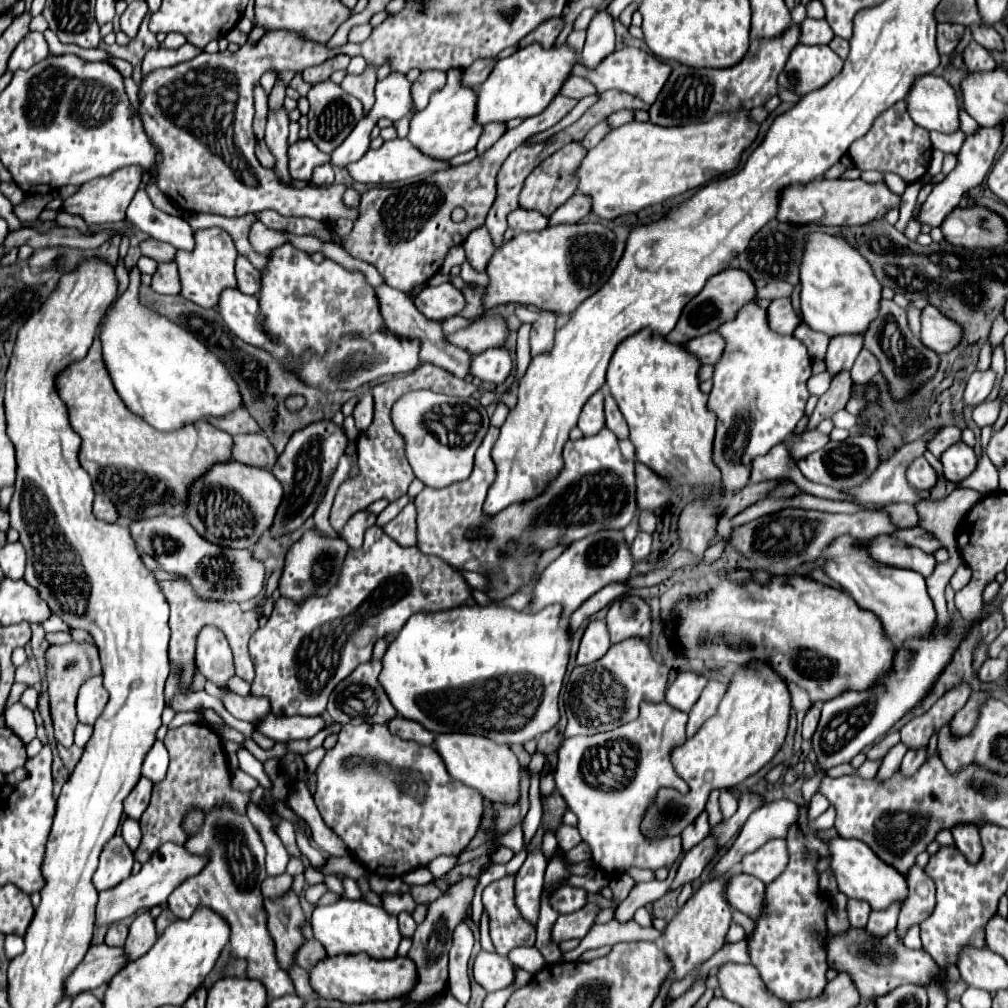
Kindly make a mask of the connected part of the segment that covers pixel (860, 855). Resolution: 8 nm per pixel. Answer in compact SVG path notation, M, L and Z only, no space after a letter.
M804 829L804 833L808 835L808 849L818 851L822 857L832 855L832 869L834 869L836 879L838 879L838 889L846 897L860 899L860 901L870 903L870 907L874 911L880 911L884 907L890 907L896 901L904 903L904 899L908 899L908 883L906 883L906 877L900 875L900 871L896 871L892 865L884 863L864 841L836 837L828 845L824 845L812 831Z

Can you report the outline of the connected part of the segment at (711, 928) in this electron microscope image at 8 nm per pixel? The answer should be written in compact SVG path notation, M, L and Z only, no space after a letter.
M728 877L720 879L710 879L706 881L698 893L694 893L684 907L674 915L674 919L666 925L662 931L664 939L664 951L672 963L674 979L684 979L688 973L692 973L698 965L708 961L722 945L724 945L724 935L730 927L732 921L732 909L724 899L724 883Z

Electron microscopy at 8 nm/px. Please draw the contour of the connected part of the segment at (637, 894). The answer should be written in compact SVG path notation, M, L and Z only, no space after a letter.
M680 859L670 867L670 873L668 873L668 879L666 881L650 881L650 883L636 883L636 887L630 891L630 895L618 905L616 909L616 919L618 921L630 921L630 917L634 915L634 911L638 907L644 907L646 903L650 901L656 901L660 899L662 895L668 893L670 885L672 885L672 879L676 877L676 867L680 865Z

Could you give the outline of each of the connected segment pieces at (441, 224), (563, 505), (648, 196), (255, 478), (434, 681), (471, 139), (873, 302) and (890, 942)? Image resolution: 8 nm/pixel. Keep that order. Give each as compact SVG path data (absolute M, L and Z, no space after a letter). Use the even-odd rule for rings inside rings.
M558 93L542 113L524 119L514 129L508 129L496 145L492 145L486 153L472 159L470 163L448 167L406 187L370 189L362 193L360 217L354 223L352 233L342 237L344 249L352 257L374 265L384 277L386 285L394 289L410 291L414 285L426 283L440 271L448 251L456 245L462 245L472 229L484 225L486 213L496 197L496 173L504 159L528 137L554 127L574 109L576 103L578 99L568 99ZM454 207L466 209L468 215L462 223L454 223L450 219Z
M498 427L488 429L482 445L476 451L474 471L468 479L442 489L426 487L414 499L418 509L418 549L422 553L436 555L460 571L500 575L502 557L522 563L534 553L542 553L556 545L568 547L576 539L584 539L596 531L622 531L636 519L638 507L634 463L620 455L618 437L608 429L602 429L592 437L568 441L562 451L562 471L548 481L542 493L524 503L508 505L506 511L496 515L486 515L482 505L496 479L492 447L498 435ZM470 529L478 531L474 539L466 537Z
M748 111L734 115L720 113L706 123L660 127L652 123L630 121L610 131L592 147L574 171L578 193L592 199L592 213L600 219L616 219L626 213L638 213L670 197L698 189L710 179L734 171L742 151L752 145L758 125L748 119Z
M238 461L218 463L192 485L186 519L210 543L232 549L252 549L258 539L272 529L282 497L280 481L270 471L248 467Z
M462 605L448 611L412 615L388 645L378 679L398 715L418 721L428 731L476 733L510 745L526 743L558 723L558 695L566 665L568 627L560 619L560 605L548 605L538 613L496 605Z
M448 69L446 85L430 97L426 109L416 113L410 119L408 141L432 159L452 159L458 153L466 153L476 147L482 127L474 121L476 111L476 93L464 85L460 85L460 69Z
M828 233L804 235L804 259L800 263L800 301L804 323L828 337L842 333L864 333L878 313L880 289L870 263L842 237Z
M850 929L846 935L830 935L828 939L828 961L838 971L848 971L852 975L854 985L858 987L862 999L872 999L886 995L904 983L920 983L928 985L936 975L938 967L930 959L928 953L912 951L898 943L896 933L892 931L888 937L872 937L864 929Z

